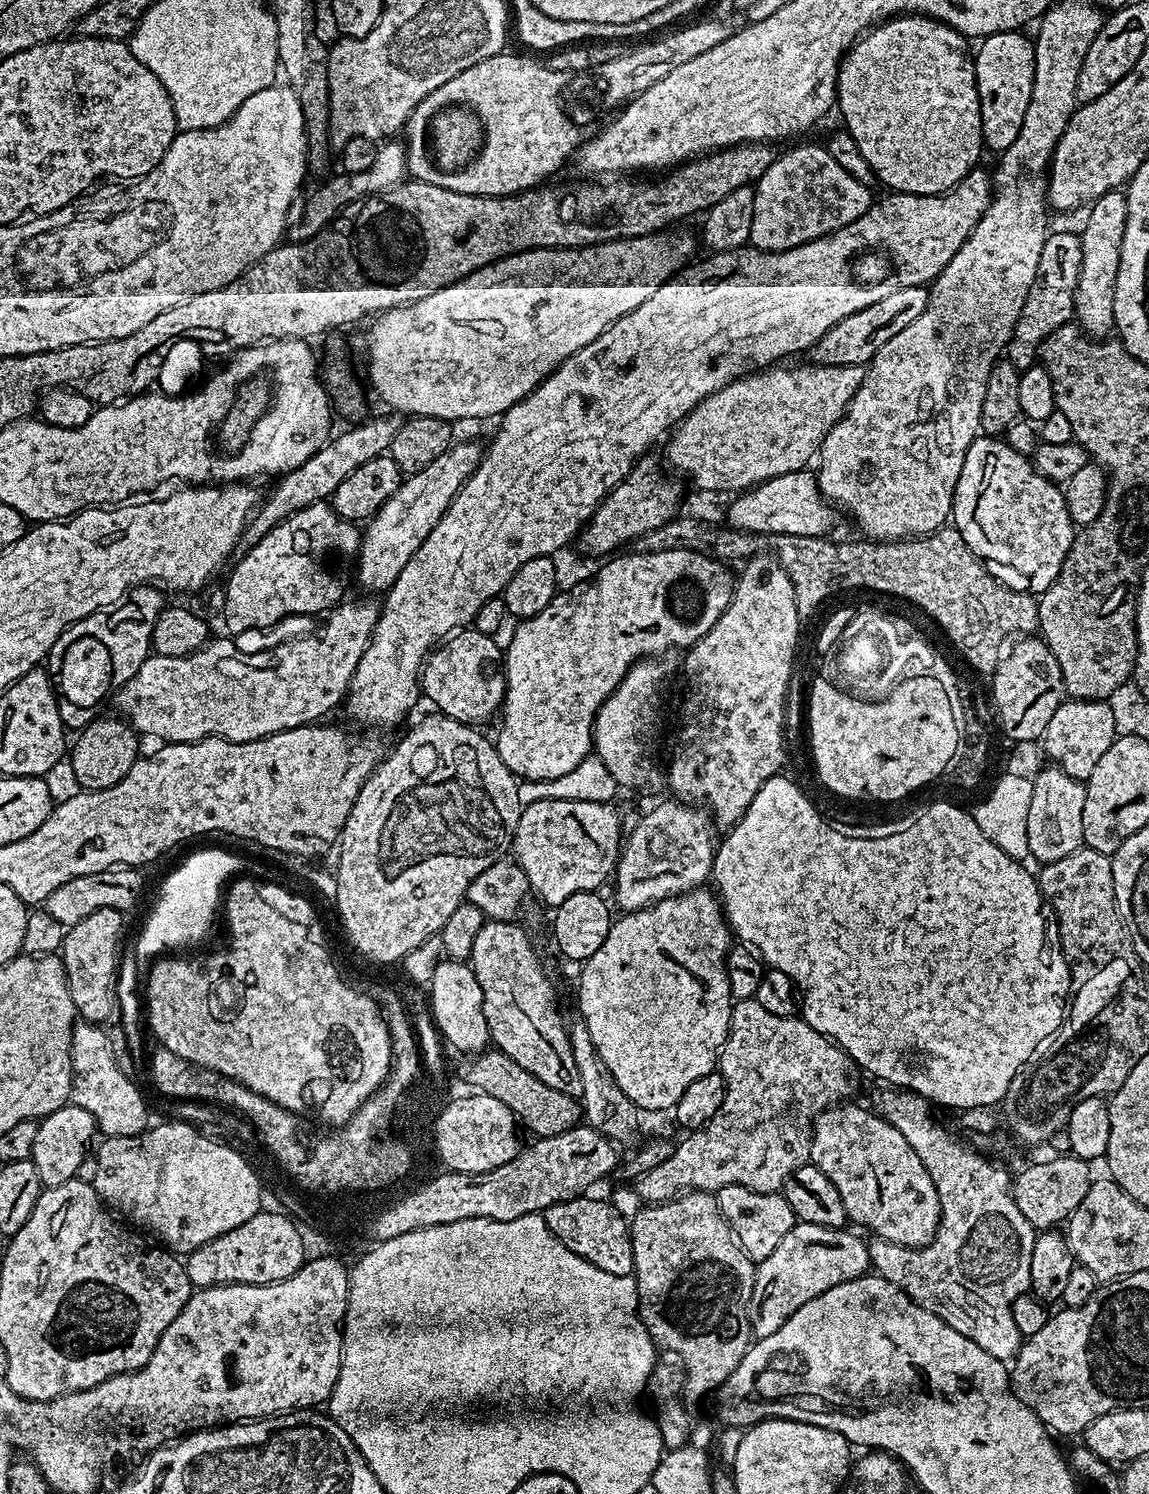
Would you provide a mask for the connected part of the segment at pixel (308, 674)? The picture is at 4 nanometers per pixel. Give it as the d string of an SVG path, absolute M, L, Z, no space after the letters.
M344 602L339 605L327 617L328 621L317 630L313 636L300 636L297 640L288 640L285 644L277 646L273 652L243 652L240 648L235 648L228 640L209 639L203 647L197 649L196 652L190 653L188 656L182 657L164 657L160 655L150 654L146 658L146 662L142 662L142 666L138 666L138 674L134 674L134 678L130 678L130 682L126 682L115 693L114 701L120 707L119 715L123 717L127 723L132 725L141 737L157 736L160 742L170 744L189 744L195 740L207 740L209 736L218 736L222 740L230 742L254 742L261 740L267 736L273 736L279 732L286 730L294 730L301 728L303 724L314 724L325 719L331 708L341 707L342 701L347 697L348 687L354 678L354 672L358 670L358 664L362 662L362 656L366 654L366 646L371 642L374 628L380 617L381 605L376 604L348 604Z

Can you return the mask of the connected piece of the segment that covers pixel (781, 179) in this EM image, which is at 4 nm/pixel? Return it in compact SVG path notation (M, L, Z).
M804 144L801 148L792 148L785 156L777 155L773 159L772 164L766 170L766 174L762 174L762 178L757 180L755 185L756 193L754 194L754 222L750 226L750 244L751 247L761 248L763 252L785 252L794 246L802 246L811 240L817 240L823 236L830 236L833 232L838 231L842 226L850 226L850 222L854 222L858 218L862 218L862 214L866 214L866 210L874 203L874 195L872 196L872 188L867 184L858 182L858 178L854 178L850 174L846 174L846 170L842 170L842 166L838 166L838 162L834 162L834 158L830 158L827 147L816 144Z

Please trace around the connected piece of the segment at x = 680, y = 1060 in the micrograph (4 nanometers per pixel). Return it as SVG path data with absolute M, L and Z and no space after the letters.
M701 886L684 892L681 896L671 896L665 900L659 900L648 908L640 908L636 912L624 912L613 919L610 926L610 934L606 934L606 942L598 946L598 951L590 954L590 958L583 961L580 972L580 1012L579 1019L586 1022L586 1030L590 1030L590 1038L594 1046L598 1046L598 1055L610 1074L614 1074L614 1082L622 1086L622 1094L630 1098L637 1108L648 1112L664 1112L675 1109L678 1098L686 1094L690 1082L702 1078L706 1074L717 1071L720 1062L720 1051L728 1037L728 1027L732 1017L732 1005L734 1003L730 994L730 978L728 977L728 952L732 948L734 937L728 926L728 919L724 916L715 891Z

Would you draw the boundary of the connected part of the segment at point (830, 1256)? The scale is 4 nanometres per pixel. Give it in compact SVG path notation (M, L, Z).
M796 1223L778 1242L770 1258L756 1264L754 1290L748 1307L753 1337L769 1336L778 1330L810 1298L818 1298L830 1286L850 1282L869 1271L868 1246L865 1237L855 1236L847 1227L831 1228L817 1224Z

